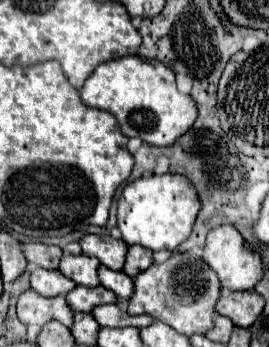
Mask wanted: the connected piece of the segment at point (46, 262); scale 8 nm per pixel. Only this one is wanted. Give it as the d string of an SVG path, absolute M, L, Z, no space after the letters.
M37 242L25 244L27 260L31 264L37 264L37 266L47 268L47 270L57 270L59 268L61 254L63 254L63 250L59 246L47 246L47 244L37 244Z

